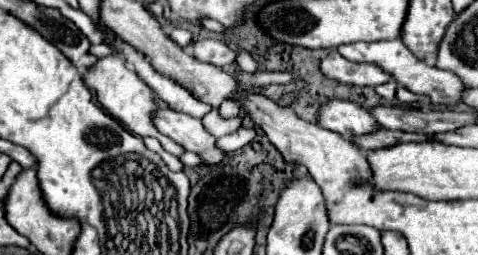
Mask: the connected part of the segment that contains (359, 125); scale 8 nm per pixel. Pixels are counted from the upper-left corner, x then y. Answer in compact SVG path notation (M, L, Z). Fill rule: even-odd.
M330 99L328 103L320 105L316 113L316 121L330 131L336 131L344 137L370 133L372 129L380 129L372 117L368 117L368 111L360 105L344 99Z

